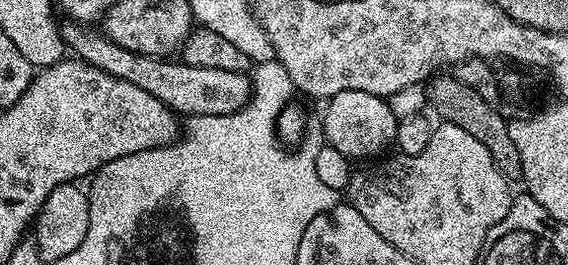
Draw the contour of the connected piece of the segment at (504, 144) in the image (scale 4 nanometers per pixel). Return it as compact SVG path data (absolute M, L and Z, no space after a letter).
M440 72L427 79L426 89L428 106L440 122L458 124L458 128L463 128L466 132L470 132L470 136L476 137L484 145L486 152L490 152L498 172L502 172L504 178L509 180L520 178L522 160L518 160L518 148L514 148L514 140L510 140L506 118L496 111L497 107L493 103L487 102L474 88L468 87L462 80L448 72Z

